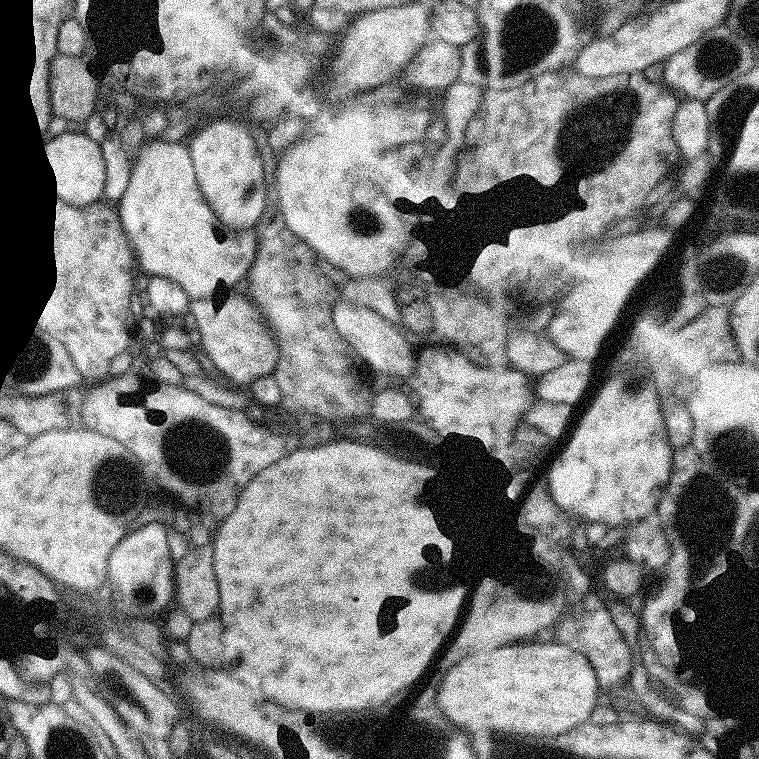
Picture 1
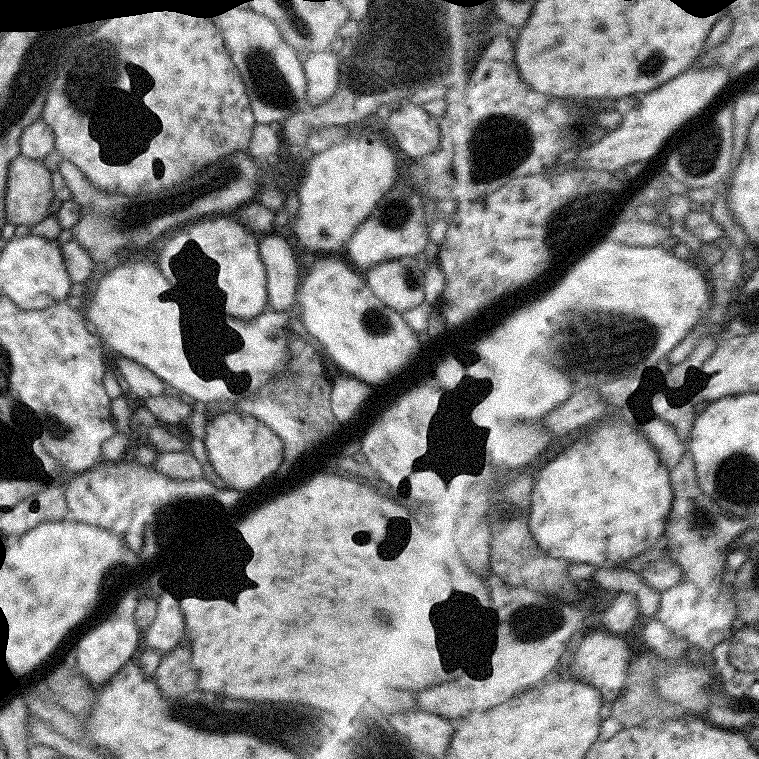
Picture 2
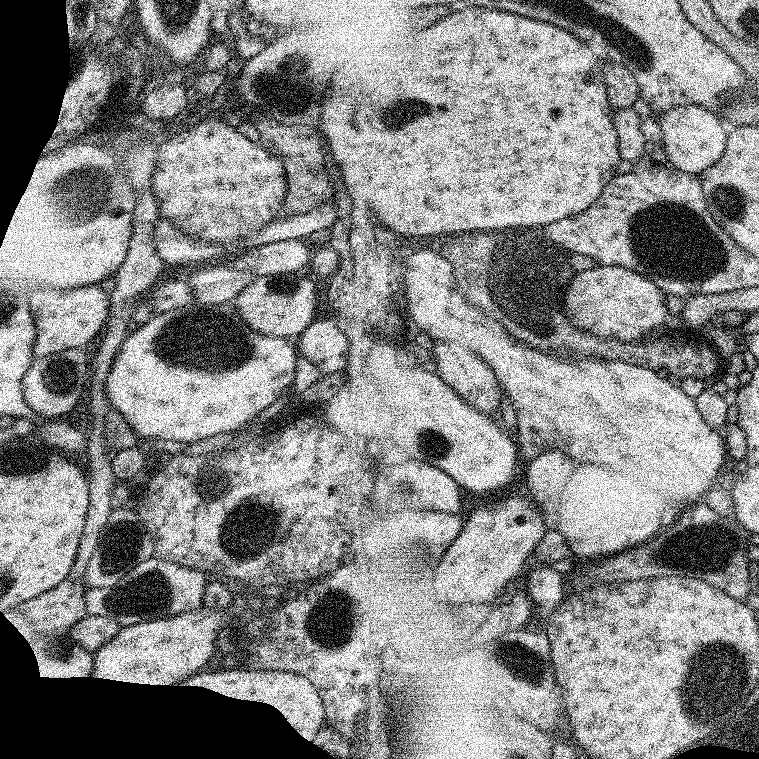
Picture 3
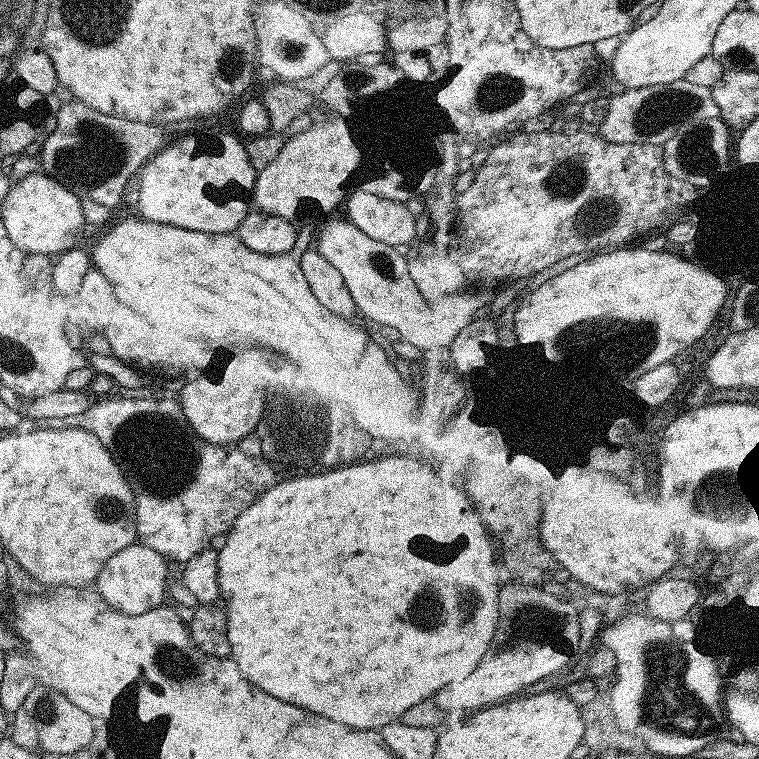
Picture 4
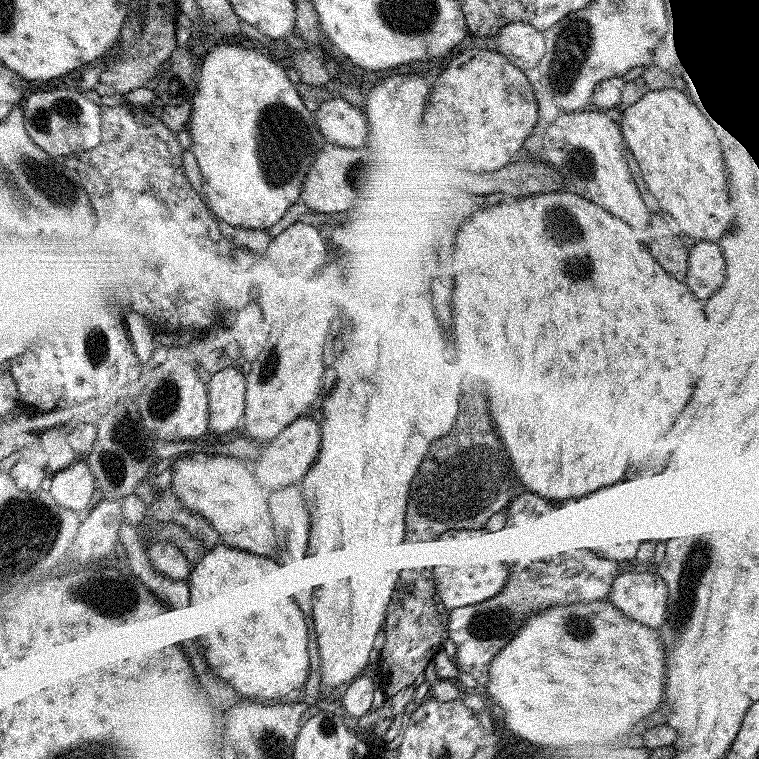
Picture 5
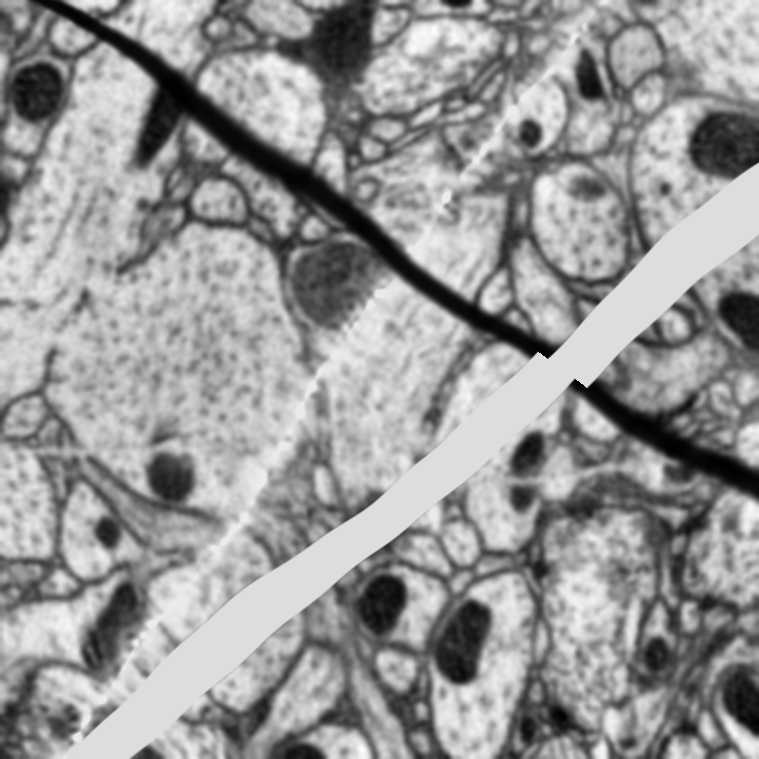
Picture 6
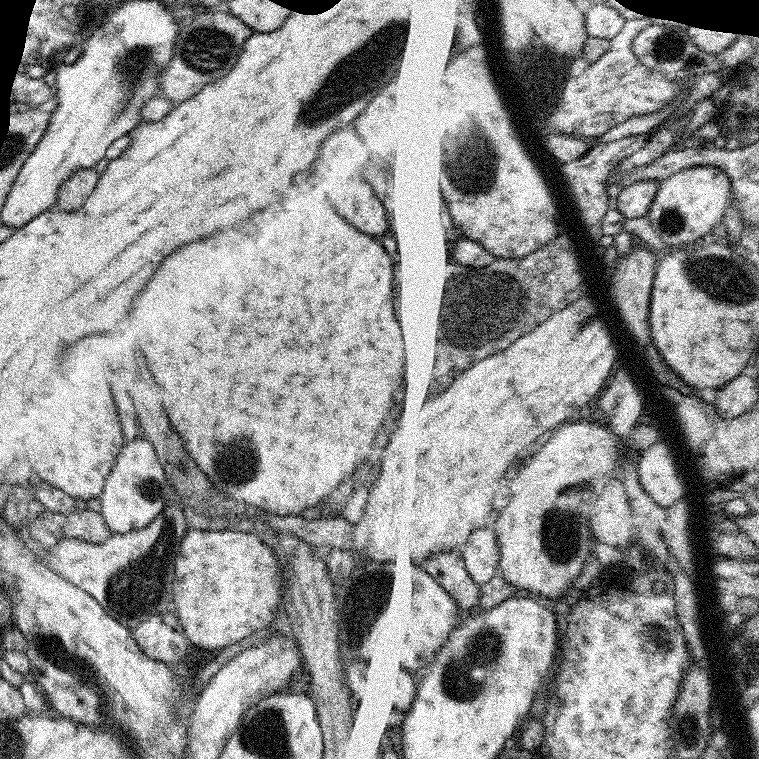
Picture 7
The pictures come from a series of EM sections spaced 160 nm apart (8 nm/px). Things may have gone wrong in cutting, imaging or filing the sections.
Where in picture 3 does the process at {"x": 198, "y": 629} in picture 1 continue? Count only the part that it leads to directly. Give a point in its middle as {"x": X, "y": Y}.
{"x": 622, "y": 89}

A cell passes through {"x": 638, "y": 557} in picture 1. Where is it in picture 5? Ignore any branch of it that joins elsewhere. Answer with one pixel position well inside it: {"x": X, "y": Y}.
{"x": 526, "y": 45}

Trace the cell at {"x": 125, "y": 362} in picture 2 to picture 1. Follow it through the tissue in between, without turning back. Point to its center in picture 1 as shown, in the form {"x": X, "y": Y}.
{"x": 166, "y": 297}

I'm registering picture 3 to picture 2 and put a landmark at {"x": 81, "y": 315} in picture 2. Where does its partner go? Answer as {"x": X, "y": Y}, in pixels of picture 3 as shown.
{"x": 742, "y": 463}

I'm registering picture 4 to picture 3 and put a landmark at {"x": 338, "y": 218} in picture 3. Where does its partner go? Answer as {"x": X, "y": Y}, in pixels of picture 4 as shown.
{"x": 471, "y": 478}

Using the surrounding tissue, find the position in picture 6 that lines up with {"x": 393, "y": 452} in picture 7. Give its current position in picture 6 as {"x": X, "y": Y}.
{"x": 329, "y": 421}

